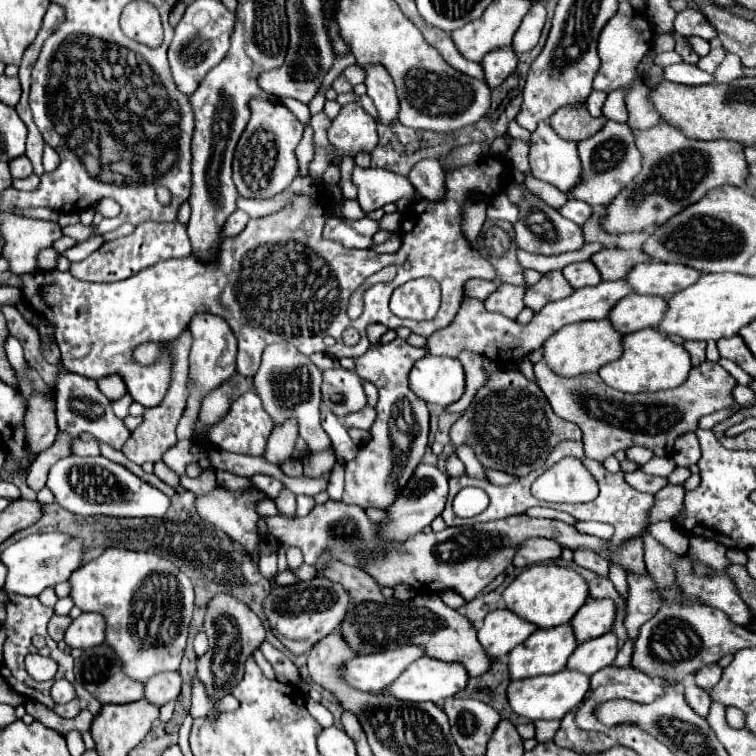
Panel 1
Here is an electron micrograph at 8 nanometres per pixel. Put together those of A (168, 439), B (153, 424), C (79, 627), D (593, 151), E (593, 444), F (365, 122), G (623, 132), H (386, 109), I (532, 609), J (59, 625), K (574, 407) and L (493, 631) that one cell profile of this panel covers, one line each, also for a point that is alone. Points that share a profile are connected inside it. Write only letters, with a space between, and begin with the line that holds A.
A B
C
D G
E K
F
H
I
J
L

